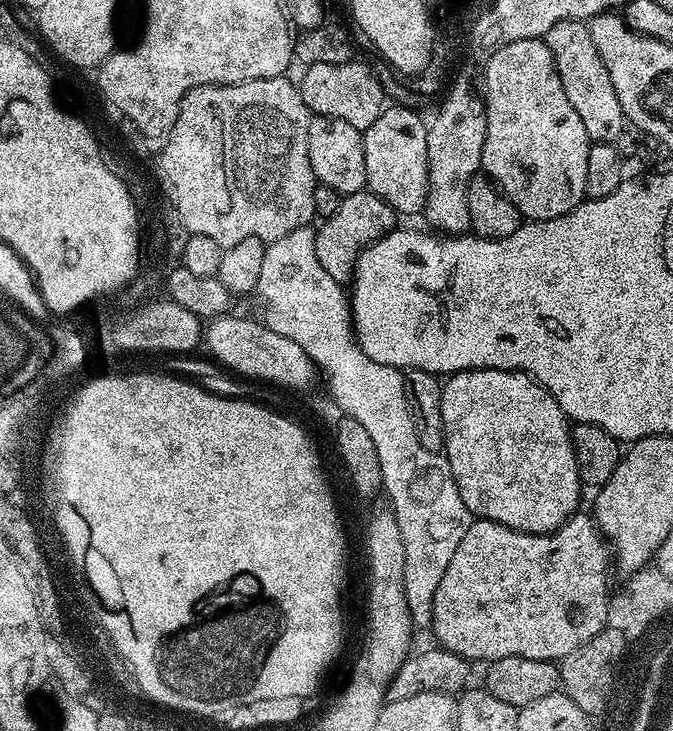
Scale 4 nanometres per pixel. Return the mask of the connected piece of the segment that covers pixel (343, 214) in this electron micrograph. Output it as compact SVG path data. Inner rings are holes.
M363 190L345 195L334 214L323 217L321 227L316 231L317 260L323 269L341 285L347 285L352 278L356 260L368 245L379 240L398 224L398 213L373 192Z

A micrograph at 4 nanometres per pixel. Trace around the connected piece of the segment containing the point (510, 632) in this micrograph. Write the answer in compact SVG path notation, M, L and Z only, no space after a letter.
M574 514L560 528L554 529L553 532L543 532L537 536L533 532L519 532L510 526L502 526L493 520L473 519L466 534L462 534L462 542L458 542L458 550L454 550L454 558L450 558L450 566L446 566L446 574L442 574L442 582L438 582L438 590L434 590L430 632L436 635L435 643L439 647L464 657L469 662L475 662L475 660L491 662L498 658L510 658L511 656L559 662L566 654L574 654L578 646L590 642L590 638L594 638L608 623L610 549L604 537L600 535L600 529L597 528L596 521L592 519L591 515L580 515Z

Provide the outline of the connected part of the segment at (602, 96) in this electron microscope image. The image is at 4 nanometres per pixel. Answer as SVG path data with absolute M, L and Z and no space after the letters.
M563 20L550 26L550 30L542 39L554 58L554 66L562 78L562 90L566 90L570 106L578 110L578 118L582 118L582 126L586 126L589 141L597 144L614 144L618 134L626 129L624 111L622 106L618 106L618 96L614 94L610 74L598 50L594 50L594 42L588 33L587 23Z

